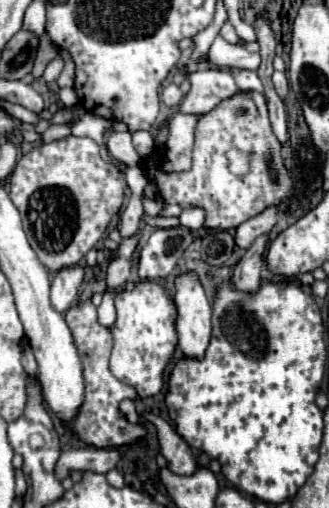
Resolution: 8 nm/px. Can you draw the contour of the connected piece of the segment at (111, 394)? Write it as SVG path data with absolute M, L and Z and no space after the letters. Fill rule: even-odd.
M84 301L80 307L70 307L66 311L66 323L70 327L70 333L74 337L80 361L82 361L82 375L84 375L84 401L78 407L78 415L72 423L64 423L80 441L86 445L94 445L98 449L106 447L122 447L122 445L134 445L140 439L144 439L144 427L132 425L120 411L122 399L136 399L136 391L132 387L122 385L108 369L108 359L112 351L112 333L108 327L98 323L96 307L92 301Z

